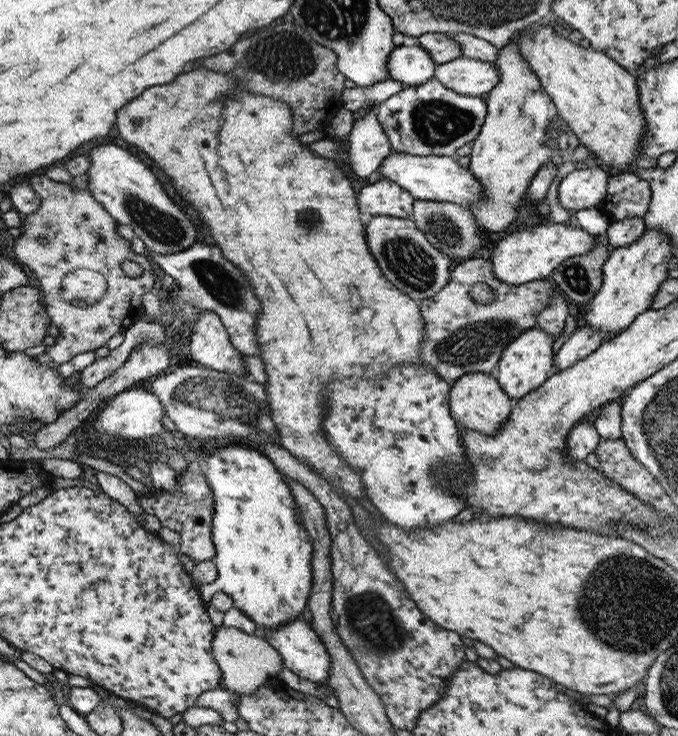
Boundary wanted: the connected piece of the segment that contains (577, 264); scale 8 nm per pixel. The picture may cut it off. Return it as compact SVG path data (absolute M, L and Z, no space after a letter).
M597 244L582 256L570 256L552 271L552 280L558 291L577 304L588 303L600 290L603 283L602 267L611 248L607 244Z

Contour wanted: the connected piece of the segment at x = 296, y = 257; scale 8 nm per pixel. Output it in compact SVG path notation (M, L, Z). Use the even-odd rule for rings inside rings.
M198 68L194 72L186 72L184 76L178 76L172 84L148 88L148 92L144 92L144 96L138 96L136 100L132 100L132 104L128 104L128 108L124 108L124 112L120 112L120 116L116 117L116 130L126 142L137 146L146 153L172 179L176 192L192 204L194 209L198 211L201 220L208 226L212 240L216 242L214 245L218 245L224 256L234 265L240 267L244 275L254 282L252 284L256 288L254 293L260 296L260 303L262 303L258 326L254 327L256 327L256 337L258 337L258 343L262 349L260 357L265 364L267 373L264 387L268 393L268 406L276 431L280 435L281 446L298 459L312 465L336 489L342 499L355 499L358 503L360 503L361 497L368 500L366 488L364 488L358 472L346 464L346 460L334 450L334 446L322 434L322 421L324 421L324 415L328 415L326 414L324 387L330 379L342 379L350 376L365 376L366 379L372 379L372 377L376 377L400 363L425 364L420 358L420 343L426 337L426 332L424 332L424 321L421 320L420 302L410 298L404 292L396 290L396 286L392 286L392 283L384 278L376 260L372 260L372 256L368 252L366 238L364 238L365 218L359 211L357 194L354 192L352 182L348 180L346 172L341 168L342 163L338 163L334 159L316 156L308 144L302 144L298 140L298 136L292 134L291 111L286 104L271 97L250 95L248 90L242 90L240 84L236 80L232 80L232 76L228 76L226 73L210 72L204 68ZM230 88L236 90L236 96L242 96L240 92L244 92L246 98L226 98L224 100L224 94Z

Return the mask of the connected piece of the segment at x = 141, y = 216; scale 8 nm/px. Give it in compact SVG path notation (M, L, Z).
M102 144L89 150L90 168L88 175L90 183L87 186L104 205L109 213L120 224L128 224L145 244L146 250L158 254L174 254L182 252L196 242L196 228L185 210L166 194L160 180L146 168L128 149L118 145Z

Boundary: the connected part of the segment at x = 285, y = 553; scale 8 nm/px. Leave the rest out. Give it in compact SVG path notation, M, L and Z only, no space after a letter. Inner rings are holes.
M245 442L218 444L212 456L206 456L204 475L211 485L215 500L212 529L216 555L213 560L217 578L212 584L201 585L202 599L209 602L214 594L227 595L238 608L256 622L258 630L280 628L301 618L312 591L312 543L300 520L299 508L282 473L263 453Z

